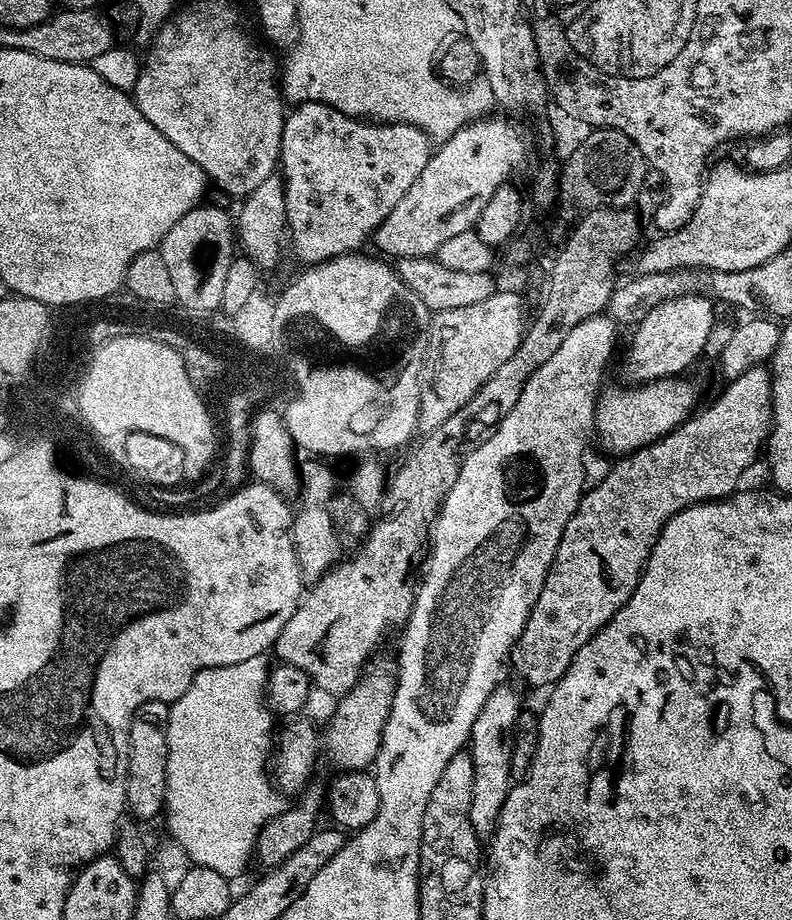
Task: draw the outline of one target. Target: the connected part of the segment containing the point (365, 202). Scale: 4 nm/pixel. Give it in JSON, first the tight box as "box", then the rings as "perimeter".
{"box":[278,100,434,266],"perimeter":[[[313,100],[301,103],[299,106],[293,108],[296,109],[293,112],[291,109],[284,118],[282,138],[280,139],[278,168],[282,173],[282,179],[284,181],[284,201],[286,202],[286,218],[288,219],[286,232],[290,240],[292,236],[292,252],[301,260],[301,265],[309,266],[363,249],[363,244],[367,240],[369,243],[370,237],[376,231],[376,227],[390,214],[390,210],[394,210],[394,206],[398,206],[398,202],[402,202],[406,190],[410,190],[410,186],[414,186],[418,174],[422,174],[422,170],[426,166],[428,157],[432,155],[434,148],[430,143],[428,133],[422,131],[421,128],[415,128],[413,124],[369,122],[364,118],[347,116],[345,112],[339,112],[337,108],[332,108],[328,104],[319,104]]]}

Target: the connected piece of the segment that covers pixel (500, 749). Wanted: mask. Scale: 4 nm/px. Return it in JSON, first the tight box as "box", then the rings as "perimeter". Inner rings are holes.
{"box":[470,686,520,838],"perimeter":[[[501,686],[490,694],[482,714],[472,727],[470,751],[474,762],[474,786],[470,798],[470,822],[476,835],[481,838],[491,837],[496,829],[502,806],[508,797],[508,789],[514,783],[512,777],[512,727],[520,716],[520,696],[512,688]]]}

